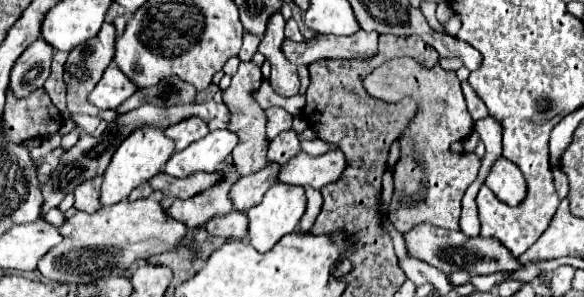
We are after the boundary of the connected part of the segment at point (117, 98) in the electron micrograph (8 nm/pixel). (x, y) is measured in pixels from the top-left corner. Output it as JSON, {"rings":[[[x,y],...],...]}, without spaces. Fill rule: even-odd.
{"rings":[[[108,66],[102,80],[96,84],[94,92],[90,94],[90,102],[94,102],[100,110],[106,108],[118,108],[124,100],[134,94],[138,86],[118,68],[118,66]]]}

